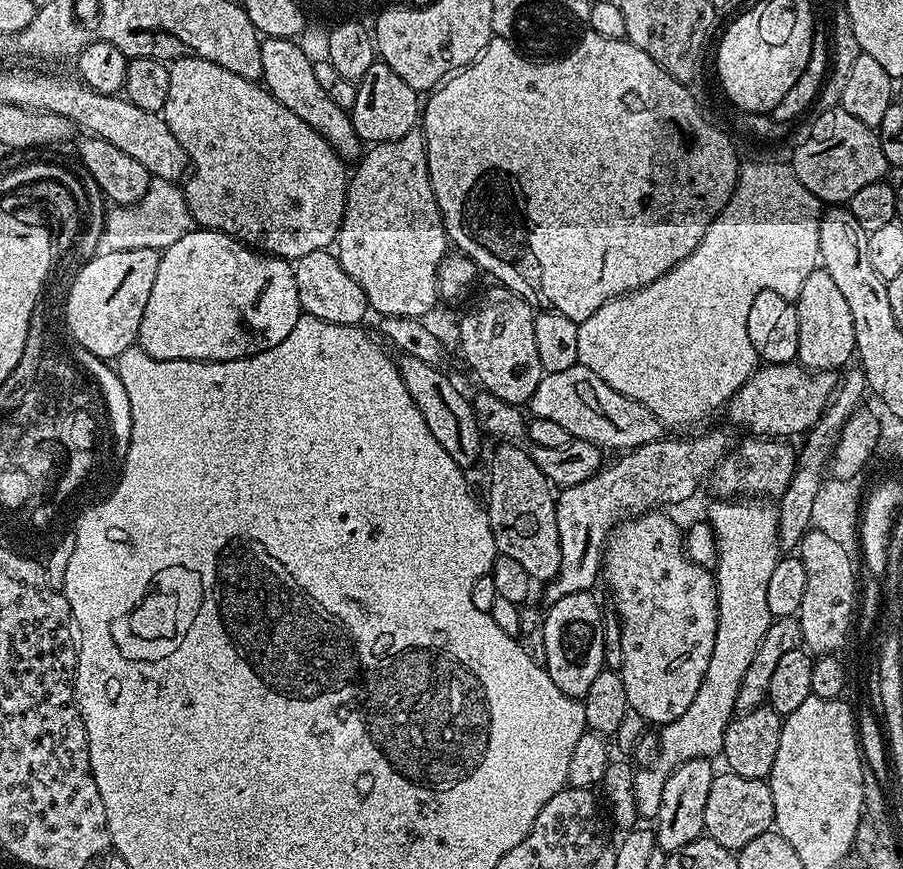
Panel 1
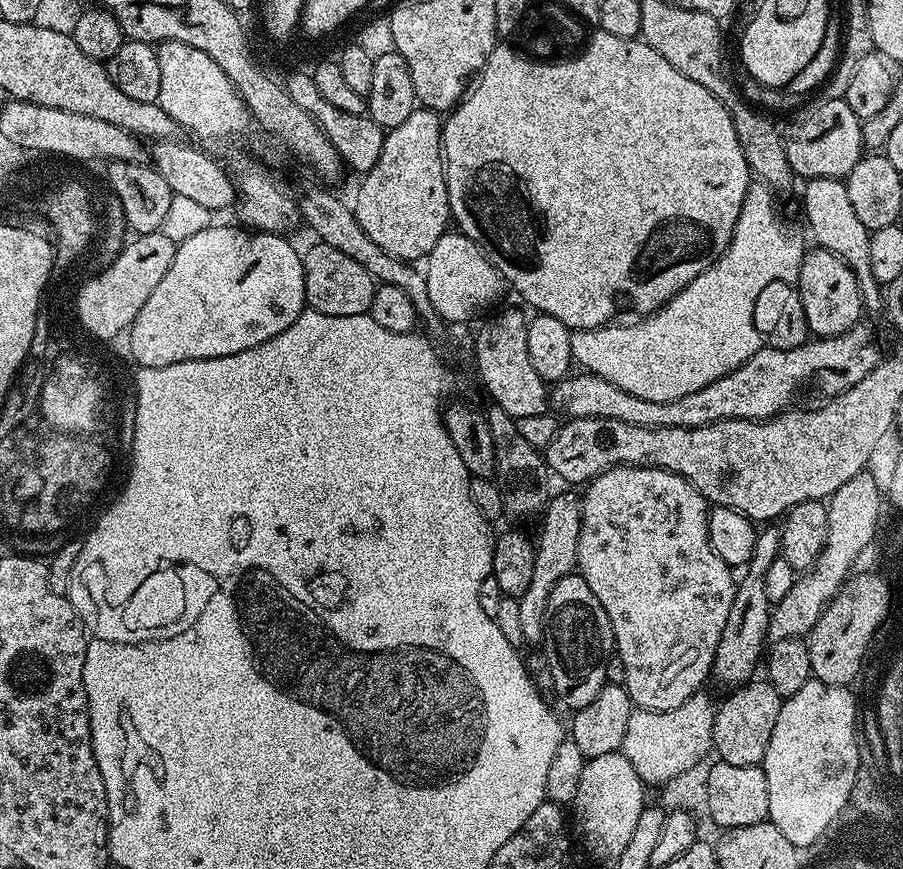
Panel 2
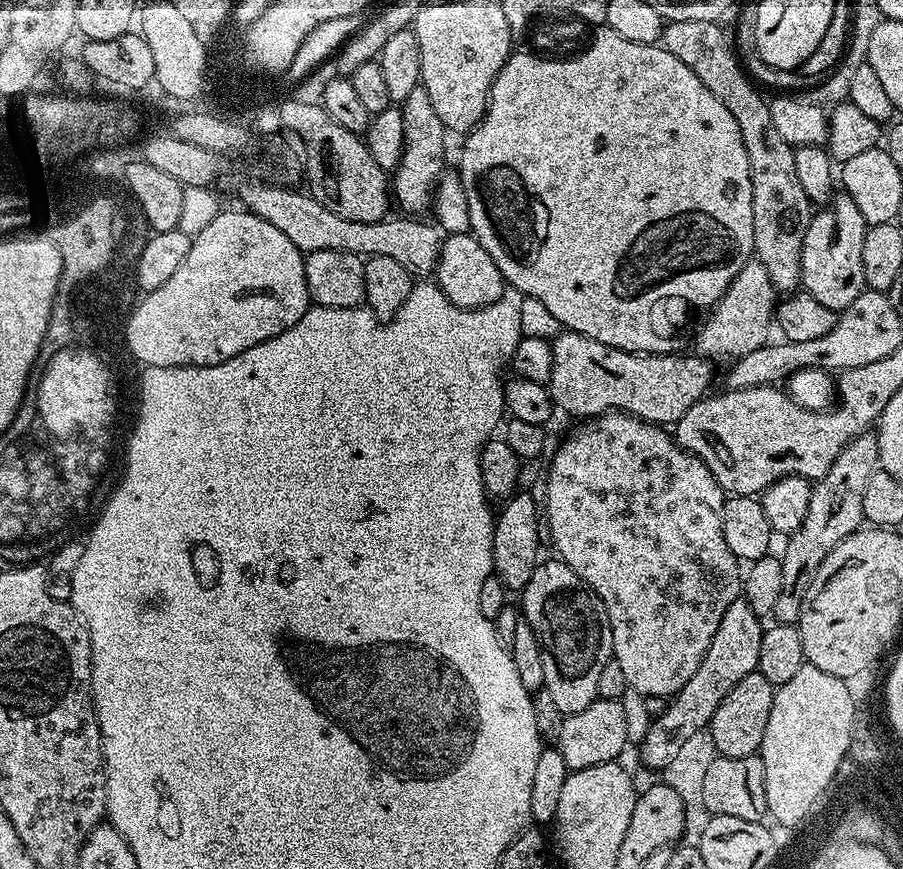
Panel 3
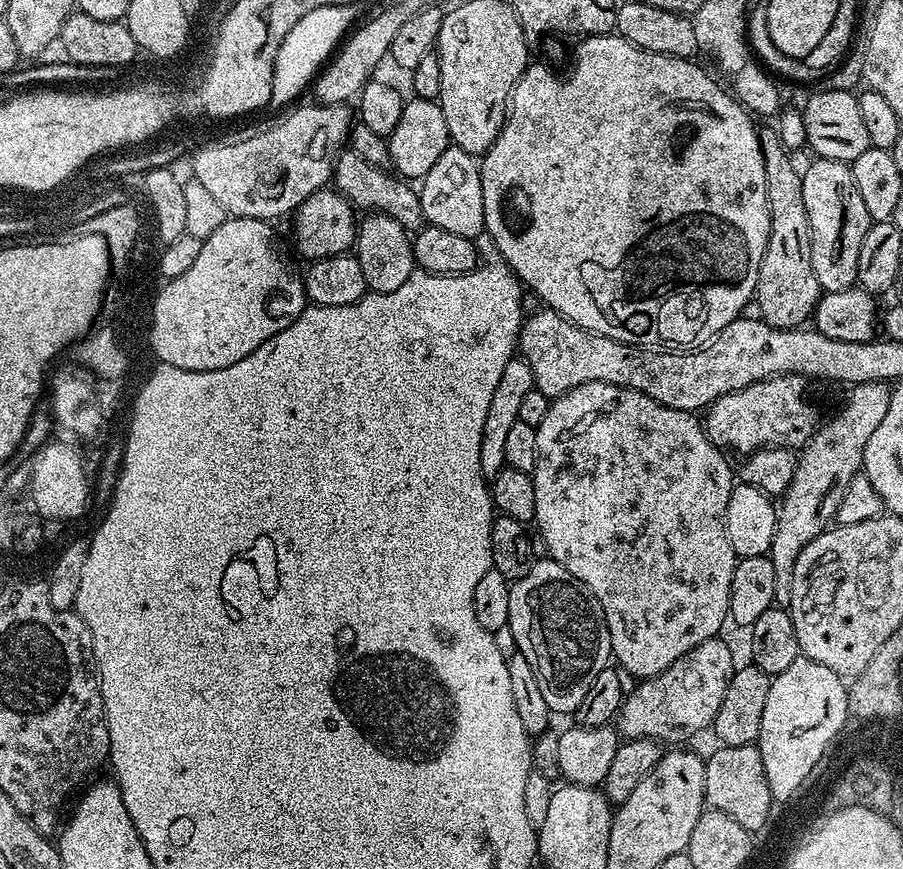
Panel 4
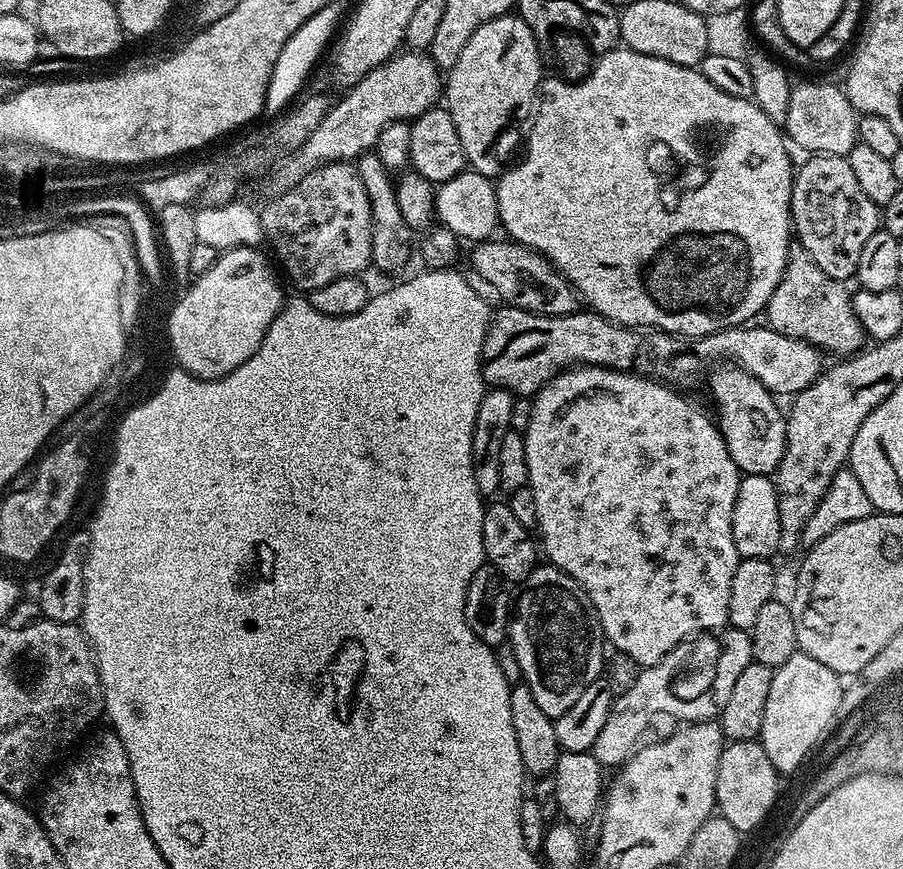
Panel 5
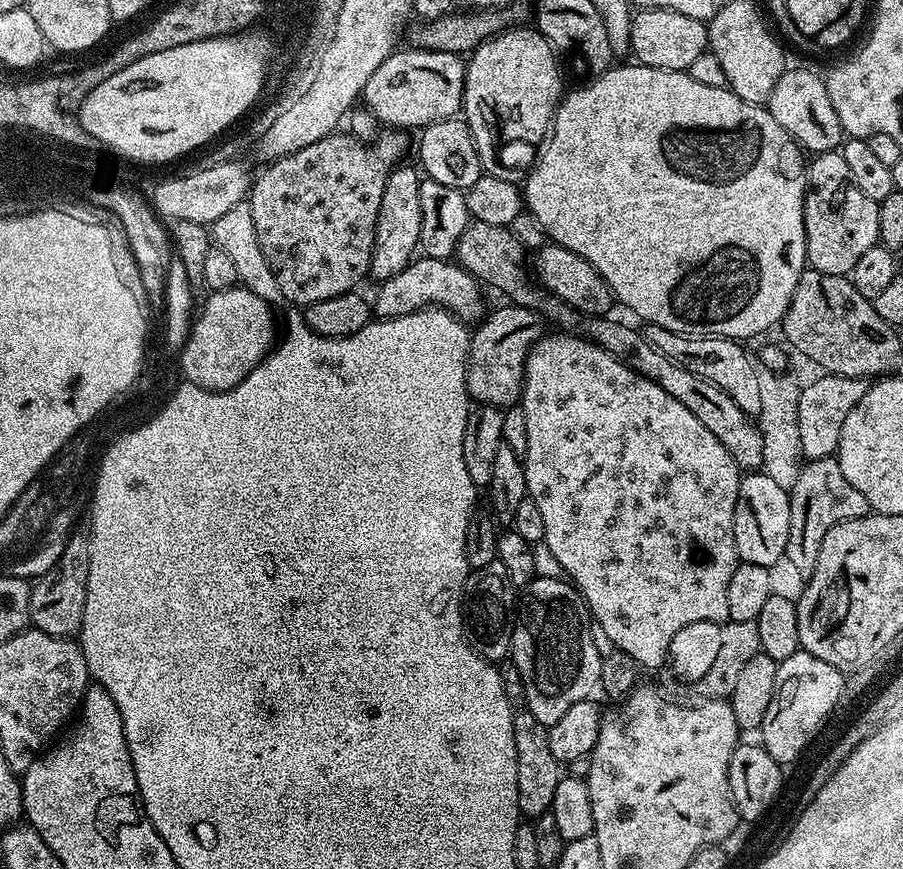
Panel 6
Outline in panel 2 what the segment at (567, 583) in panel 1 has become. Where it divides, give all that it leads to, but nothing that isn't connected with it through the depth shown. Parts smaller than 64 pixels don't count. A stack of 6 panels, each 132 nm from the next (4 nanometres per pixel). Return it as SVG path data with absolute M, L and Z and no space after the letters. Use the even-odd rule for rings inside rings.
M564 492L561 496L553 495L543 513L544 521L540 524L540 537L535 537L536 557L534 558L534 575L526 594L518 597L519 619L522 622L522 634L528 644L539 645L544 639L544 614L550 602L550 590L558 586L563 576L573 575L578 558L578 534L582 526L580 517L580 496L577 493Z

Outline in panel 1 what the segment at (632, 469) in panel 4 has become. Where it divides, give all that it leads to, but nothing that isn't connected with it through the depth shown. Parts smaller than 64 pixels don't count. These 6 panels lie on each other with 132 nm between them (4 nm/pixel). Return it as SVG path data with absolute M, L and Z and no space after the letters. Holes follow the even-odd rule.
M653 510L617 524L602 557L602 580L612 591L614 614L620 620L622 666L618 671L626 686L628 706L655 726L674 722L674 718L682 718L690 710L690 702L694 702L694 694L698 694L698 686L705 680L706 666L710 666L718 630L716 577L686 555L684 532L666 513Z

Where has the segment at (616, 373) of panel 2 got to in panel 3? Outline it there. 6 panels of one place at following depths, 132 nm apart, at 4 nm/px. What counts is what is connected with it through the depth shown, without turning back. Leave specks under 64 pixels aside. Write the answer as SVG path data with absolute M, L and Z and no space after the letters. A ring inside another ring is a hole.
M749 262L734 278L734 282L730 282L726 294L722 294L718 303L703 317L704 325L701 326L700 333L696 336L695 351L709 361L717 362L716 360L722 359L723 356L739 358L750 354L750 350L758 350L763 344L769 343L768 331L773 331L774 309L777 304L778 293L772 287L770 274L766 274L766 266L762 266L758 262Z

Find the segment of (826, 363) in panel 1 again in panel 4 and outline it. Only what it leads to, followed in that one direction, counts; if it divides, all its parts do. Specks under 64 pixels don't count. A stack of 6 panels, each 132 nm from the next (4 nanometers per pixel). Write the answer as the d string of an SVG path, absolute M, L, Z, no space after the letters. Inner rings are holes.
M813 159L813 164L802 172L802 202L806 202L806 218L810 222L810 254L814 274L824 292L846 290L856 284L858 274L858 250L862 250L862 238L866 238L870 221L866 206L862 203L862 194L854 186L854 174L843 160Z

